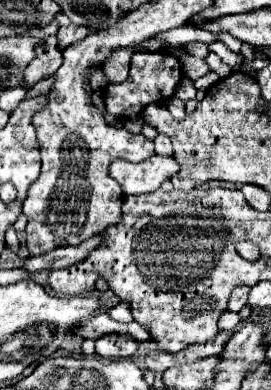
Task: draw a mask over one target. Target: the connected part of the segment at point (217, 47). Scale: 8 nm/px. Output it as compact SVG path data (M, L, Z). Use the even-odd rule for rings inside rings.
M216 41L210 43L208 47L209 51L216 53L222 59L222 61L229 65L230 67L236 64L242 64L245 60L242 54L238 55L232 52L222 42Z

